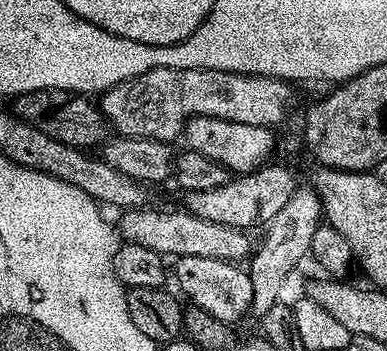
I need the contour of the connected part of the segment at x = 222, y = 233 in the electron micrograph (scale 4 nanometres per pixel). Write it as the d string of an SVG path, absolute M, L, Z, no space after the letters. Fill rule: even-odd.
M150 207L133 208L121 213L120 236L123 241L136 246L148 246L148 250L156 250L163 258L195 256L196 258L220 258L231 262L242 262L242 259L245 261L251 255L252 244L250 248L250 240L246 237L249 235L241 228L220 226L216 222L208 222L185 210L156 212Z

